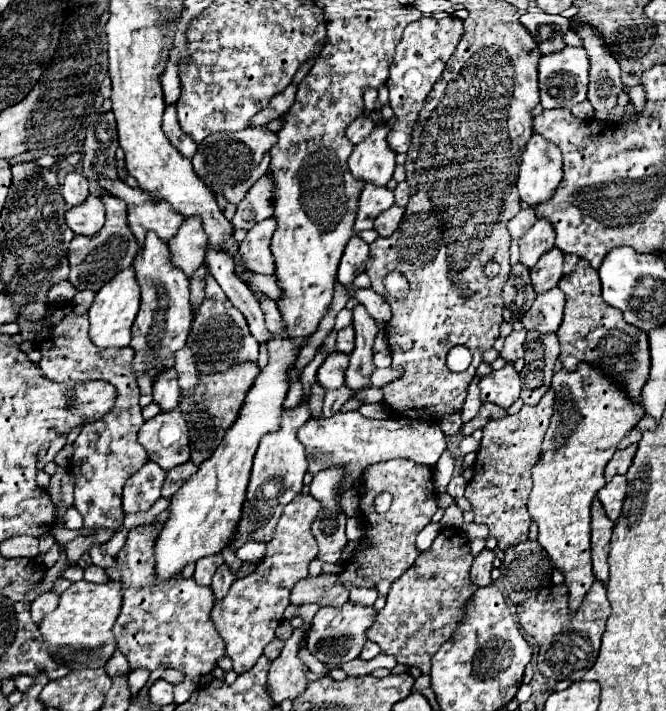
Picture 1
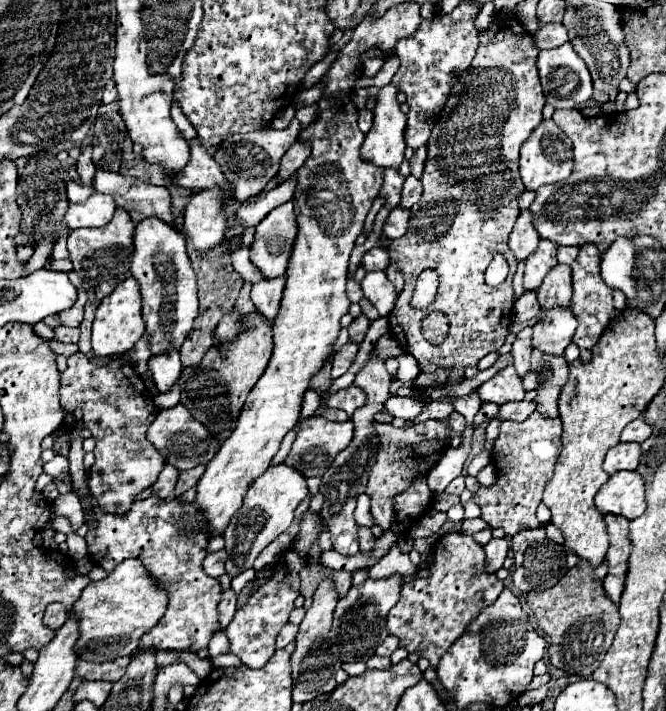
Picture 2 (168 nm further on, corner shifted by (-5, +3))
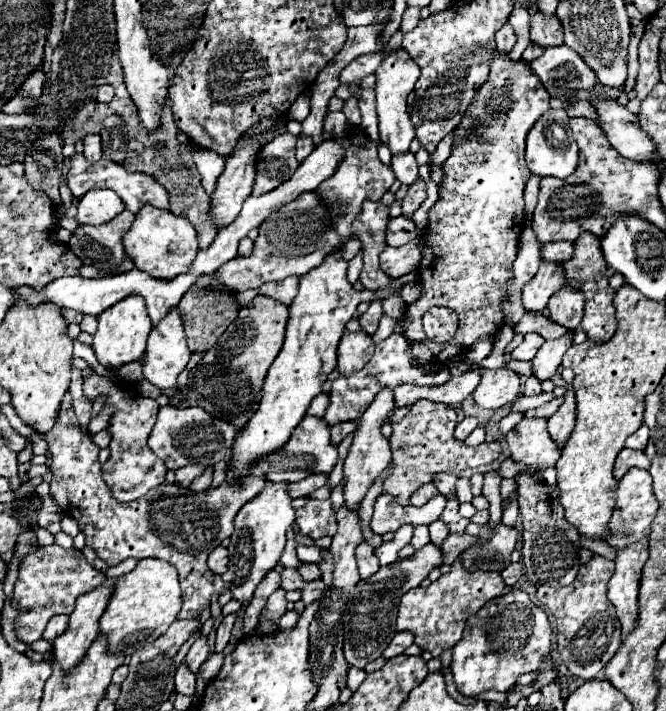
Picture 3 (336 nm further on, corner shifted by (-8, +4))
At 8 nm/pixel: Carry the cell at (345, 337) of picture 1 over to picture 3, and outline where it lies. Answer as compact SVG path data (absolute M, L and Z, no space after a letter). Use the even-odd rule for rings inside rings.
M374 300L374 302L370 302L370 306L368 306L368 310L360 316L360 326L362 326L362 332L366 332L366 334L374 334L376 332L376 328L378 328L378 320L380 320L380 316L382 316L384 312L382 312L382 306L380 306L380 300Z

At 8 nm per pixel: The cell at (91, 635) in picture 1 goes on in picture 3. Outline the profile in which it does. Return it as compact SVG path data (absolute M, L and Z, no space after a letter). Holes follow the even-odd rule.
M144 558L136 568L120 576L112 588L112 596L104 614L98 620L98 634L106 638L108 652L114 656L124 656L126 660L146 644L154 642L166 628L176 620L176 614L182 608L182 596L178 586L178 574L172 564Z

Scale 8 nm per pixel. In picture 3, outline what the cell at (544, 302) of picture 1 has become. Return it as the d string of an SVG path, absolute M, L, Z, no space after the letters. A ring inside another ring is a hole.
M568 330L564 336L556 338L556 340L546 340L540 346L538 354L532 360L532 372L540 378L540 382L548 380L560 368L562 356L572 346L572 338L574 338L574 332Z

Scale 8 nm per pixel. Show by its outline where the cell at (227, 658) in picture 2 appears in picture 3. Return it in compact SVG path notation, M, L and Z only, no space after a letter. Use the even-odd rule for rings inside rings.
M222 652L212 654L212 656L204 662L204 666L200 668L200 674L202 674L206 680L212 680L212 678L218 674L222 662L224 662L224 654L222 654Z

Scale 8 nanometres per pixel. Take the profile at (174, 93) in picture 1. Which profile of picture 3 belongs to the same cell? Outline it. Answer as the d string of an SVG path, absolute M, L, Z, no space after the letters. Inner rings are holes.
M188 140L188 146L190 146L190 152L194 156L194 164L202 176L202 186L204 190L210 194L214 190L214 184L218 180L218 176L222 174L222 168L226 164L226 156L218 154L218 152L212 152L212 150L204 150L204 148L198 148L194 146L190 140Z

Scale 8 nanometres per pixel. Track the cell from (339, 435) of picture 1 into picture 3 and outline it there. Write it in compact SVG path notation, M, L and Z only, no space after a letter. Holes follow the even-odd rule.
M304 416L290 440L278 450L266 456L260 464L260 472L270 480L270 482L298 482L310 474L328 474L332 472L334 464L338 462L338 446L332 444L330 440L330 426L324 422L324 418L314 418L314 416Z

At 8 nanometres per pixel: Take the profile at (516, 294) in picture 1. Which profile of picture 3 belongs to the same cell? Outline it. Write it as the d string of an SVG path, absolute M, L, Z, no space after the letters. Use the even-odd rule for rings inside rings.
M524 312L522 320L514 326L516 334L528 334L528 332L538 332L540 336L544 336L546 340L550 338L558 338L562 336L562 332L566 332L564 326L558 326L554 322L550 322L550 318L546 318L544 314L536 314L536 312Z

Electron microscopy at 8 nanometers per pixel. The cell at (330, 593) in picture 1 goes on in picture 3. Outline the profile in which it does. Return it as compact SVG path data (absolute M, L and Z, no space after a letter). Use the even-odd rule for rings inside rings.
M302 564L302 566L298 568L298 572L300 572L300 576L302 576L304 580L320 580L320 578L322 578L322 572L320 572L318 564Z

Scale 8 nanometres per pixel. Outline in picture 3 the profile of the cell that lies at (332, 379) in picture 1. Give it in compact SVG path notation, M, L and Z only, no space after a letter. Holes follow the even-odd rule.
M354 332L344 334L338 346L338 372L340 374L352 374L366 366L366 360L370 360L374 352L374 342L366 332Z

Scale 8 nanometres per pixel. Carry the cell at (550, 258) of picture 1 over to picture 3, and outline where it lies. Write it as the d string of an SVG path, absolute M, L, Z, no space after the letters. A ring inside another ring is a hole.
M564 282L562 288L548 300L548 310L550 310L550 318L556 324L576 330L582 320L582 312L584 312L582 290Z

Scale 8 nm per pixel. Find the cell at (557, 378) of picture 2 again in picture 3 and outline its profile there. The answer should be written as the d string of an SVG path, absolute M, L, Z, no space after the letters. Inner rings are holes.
M572 384L566 386L564 392L564 402L562 406L548 418L548 432L558 440L558 446L566 444L566 436L570 436L574 428L574 416L576 416L576 404L574 404L574 388Z

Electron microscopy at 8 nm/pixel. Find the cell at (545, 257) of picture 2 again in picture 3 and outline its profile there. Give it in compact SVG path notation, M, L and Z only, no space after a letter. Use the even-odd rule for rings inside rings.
M544 262L540 264L536 276L530 280L530 284L522 290L522 302L526 310L542 312L548 304L548 298L564 284L564 268L562 262Z

